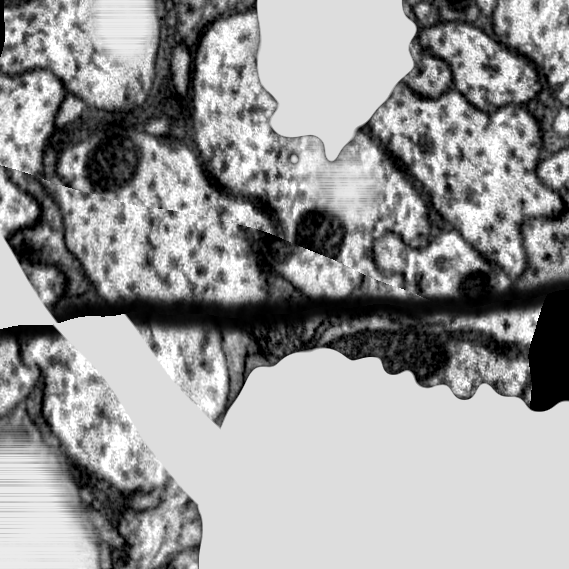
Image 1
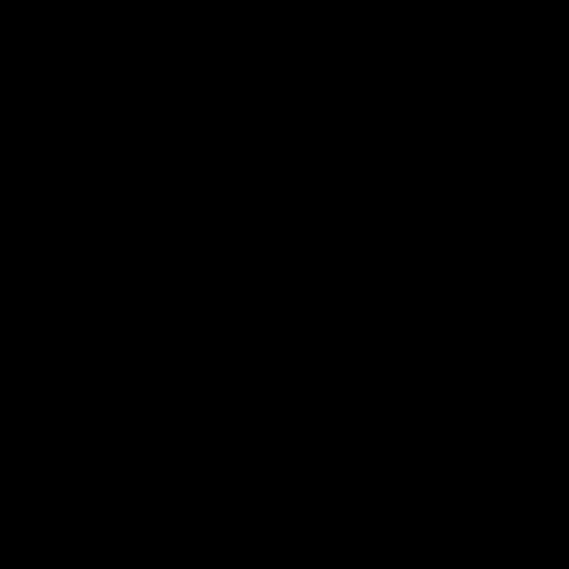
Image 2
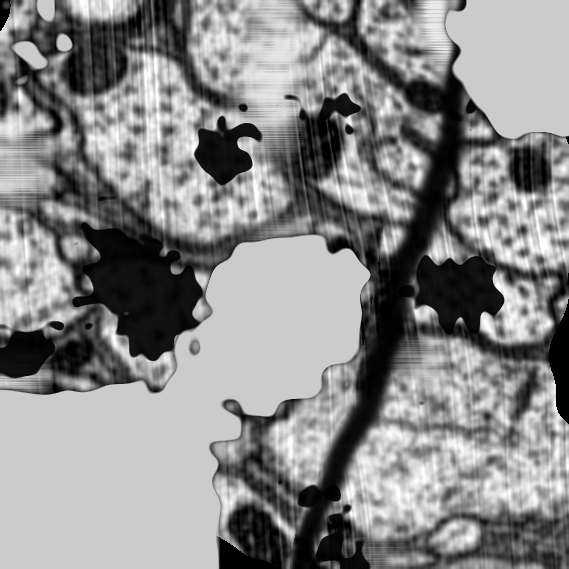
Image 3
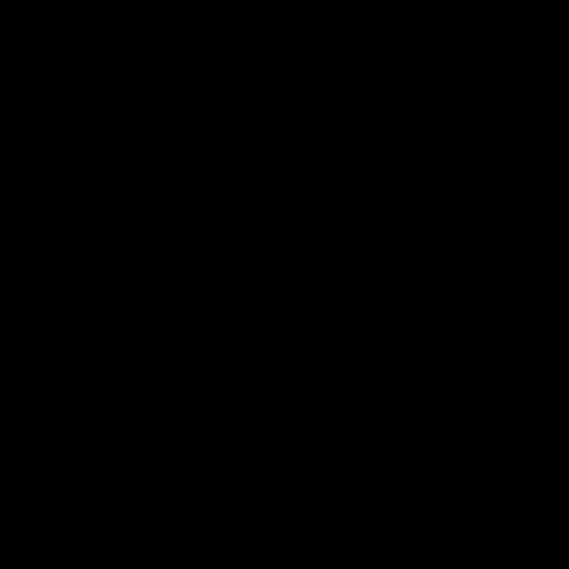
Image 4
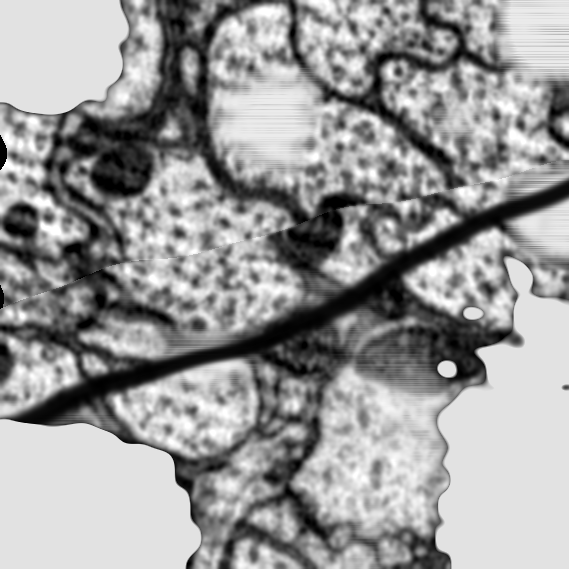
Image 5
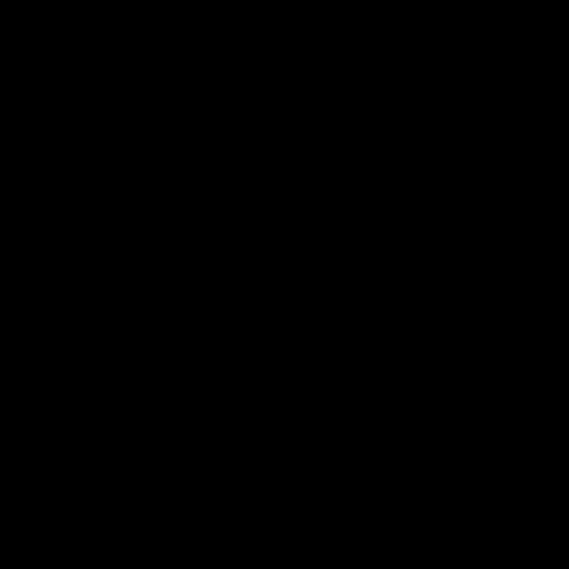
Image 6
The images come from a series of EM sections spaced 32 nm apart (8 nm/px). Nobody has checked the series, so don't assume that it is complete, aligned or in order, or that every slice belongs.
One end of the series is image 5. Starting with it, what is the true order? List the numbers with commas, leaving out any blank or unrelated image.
5, 1, 3

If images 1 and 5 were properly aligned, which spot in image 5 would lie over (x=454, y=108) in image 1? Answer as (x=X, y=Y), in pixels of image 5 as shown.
(x=464, y=72)

